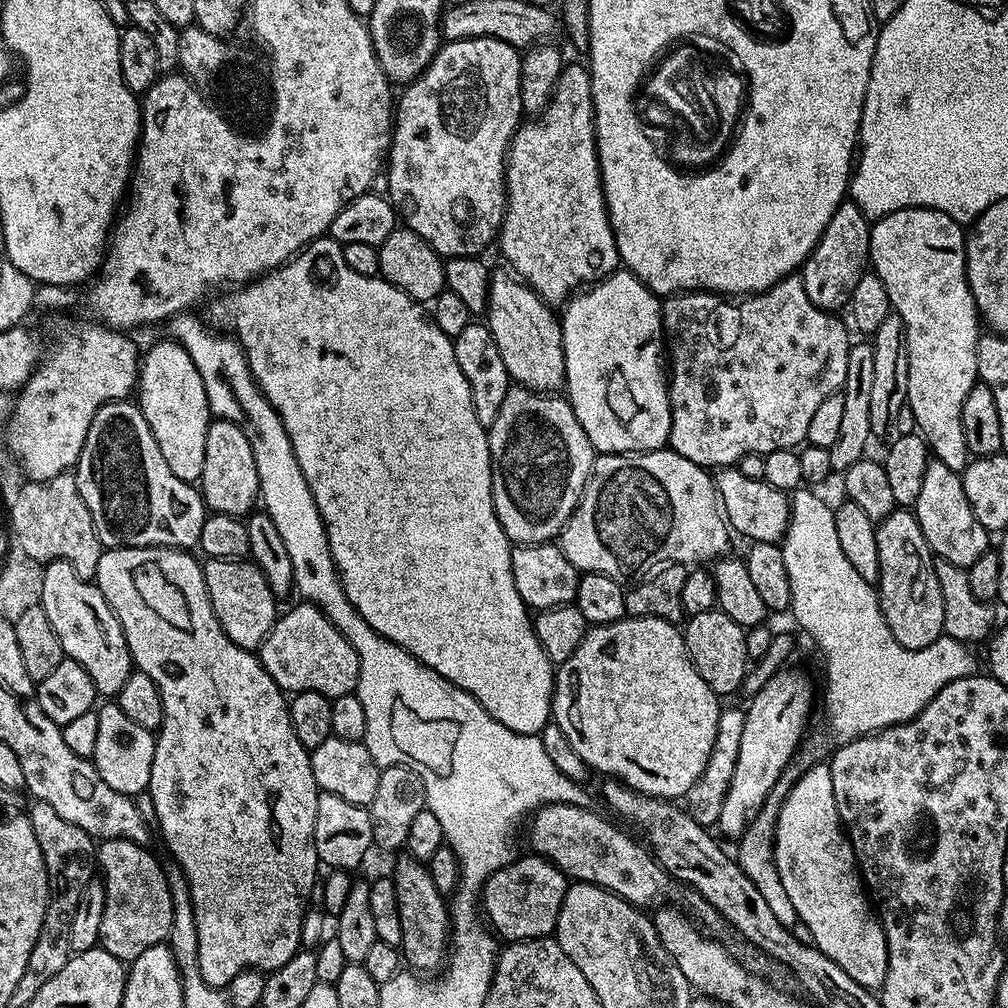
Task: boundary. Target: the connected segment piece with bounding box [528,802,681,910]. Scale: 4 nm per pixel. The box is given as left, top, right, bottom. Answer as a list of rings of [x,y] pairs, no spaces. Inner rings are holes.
[[[561,802],[546,804],[537,809],[530,820],[532,825],[528,828],[528,844],[532,847],[529,849],[535,855],[549,860],[559,872],[568,877],[569,881],[596,884],[608,892],[613,892],[615,896],[620,896],[626,902],[635,904],[641,910],[648,910],[661,902],[679,898],[681,889],[677,881],[671,879],[668,873],[660,867],[660,863],[643,843],[635,844],[622,829],[615,828],[606,817],[599,816],[598,813],[591,812],[590,809],[584,807],[588,806],[581,806],[576,802]]]

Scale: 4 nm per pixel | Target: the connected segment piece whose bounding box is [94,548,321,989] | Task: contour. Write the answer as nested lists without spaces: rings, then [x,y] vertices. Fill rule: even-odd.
[[[109,548],[100,553],[94,583],[122,626],[133,665],[139,671],[145,672],[154,682],[154,686],[158,686],[160,708],[164,711],[164,717],[156,736],[148,793],[154,798],[158,829],[160,828],[173,858],[176,859],[173,861],[188,880],[196,923],[196,964],[200,967],[200,977],[208,983],[208,987],[223,989],[232,981],[234,974],[238,974],[243,968],[259,968],[267,974],[286,966],[286,962],[290,962],[290,958],[294,958],[294,954],[301,951],[302,918],[310,904],[308,895],[311,894],[312,887],[315,884],[317,887],[318,884],[314,818],[321,791],[314,782],[309,749],[304,748],[302,742],[298,742],[298,737],[294,735],[294,726],[290,726],[285,693],[281,692],[274,678],[266,674],[266,670],[260,665],[259,655],[253,654],[247,648],[239,648],[224,633],[212,609],[201,561],[196,561],[192,555],[191,551],[178,548]]]

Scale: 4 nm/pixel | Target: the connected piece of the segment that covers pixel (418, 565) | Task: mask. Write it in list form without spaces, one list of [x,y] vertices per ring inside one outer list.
[[[328,234],[309,244],[282,267],[264,273],[251,284],[220,295],[207,305],[207,323],[213,329],[234,334],[244,350],[257,386],[282,418],[282,426],[286,426],[286,434],[290,434],[290,442],[294,446],[294,458],[298,458],[306,486],[310,486],[310,494],[314,494],[346,598],[354,610],[370,622],[375,632],[402,646],[402,650],[410,653],[415,660],[422,661],[430,670],[442,674],[442,678],[470,693],[503,726],[518,734],[543,733],[552,714],[552,691],[556,685],[554,665],[546,650],[542,650],[530,609],[522,602],[518,586],[514,586],[513,545],[502,530],[492,505],[492,455],[488,433],[485,425],[478,422],[478,414],[474,414],[470,382],[466,382],[466,374],[462,374],[462,366],[458,366],[458,358],[454,358],[453,337],[438,330],[421,301],[412,300],[402,289],[395,288],[380,276],[354,274],[354,270],[346,266],[342,245]]]

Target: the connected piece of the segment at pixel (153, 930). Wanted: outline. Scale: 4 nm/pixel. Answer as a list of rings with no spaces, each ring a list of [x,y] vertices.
[[[102,840],[96,849],[96,863],[102,877],[106,906],[102,910],[102,930],[99,947],[104,948],[114,958],[131,962],[142,954],[142,950],[150,950],[150,946],[167,941],[172,930],[172,895],[168,889],[168,878],[165,869],[148,853],[149,849],[133,840]]]

